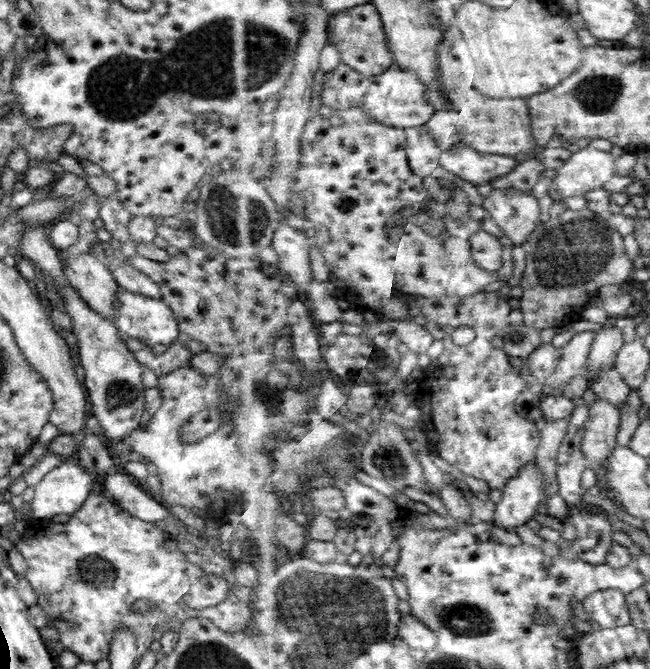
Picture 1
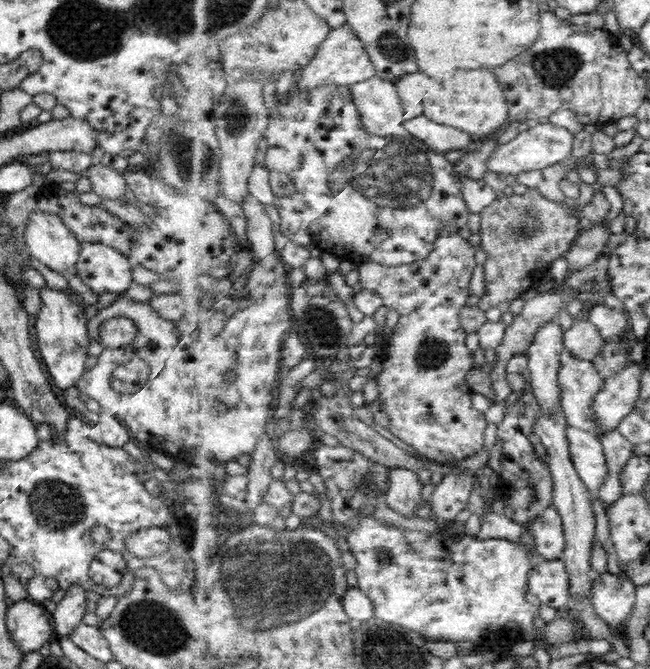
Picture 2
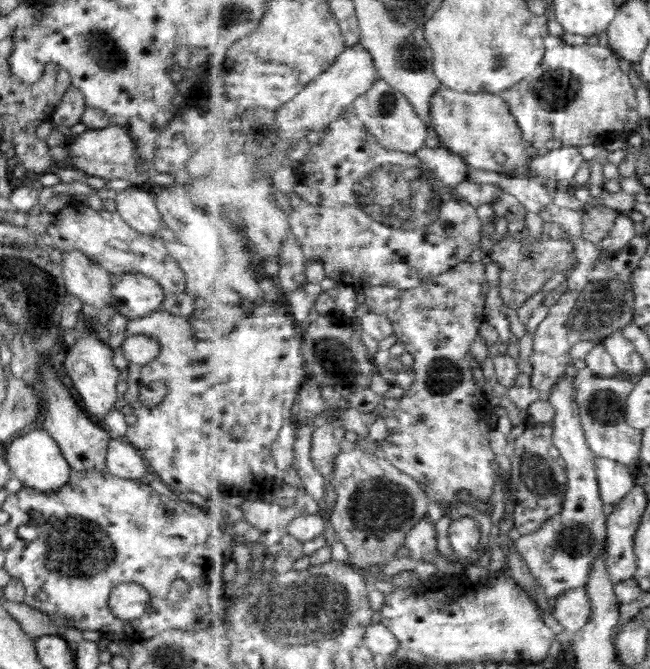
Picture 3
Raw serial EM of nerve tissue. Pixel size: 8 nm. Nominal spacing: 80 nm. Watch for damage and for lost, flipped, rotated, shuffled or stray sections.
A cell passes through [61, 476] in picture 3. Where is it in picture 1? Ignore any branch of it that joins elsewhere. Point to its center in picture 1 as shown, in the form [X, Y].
[62, 490]

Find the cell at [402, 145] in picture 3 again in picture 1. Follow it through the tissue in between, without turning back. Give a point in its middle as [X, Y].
[427, 158]

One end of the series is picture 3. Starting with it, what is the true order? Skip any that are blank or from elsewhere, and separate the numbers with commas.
3, 2, 1

